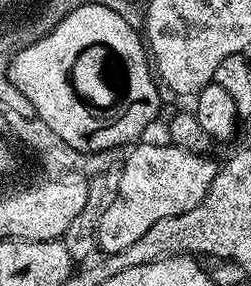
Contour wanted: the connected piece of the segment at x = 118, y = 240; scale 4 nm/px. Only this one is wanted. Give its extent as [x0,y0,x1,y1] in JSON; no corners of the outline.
[97,142,219,253]

